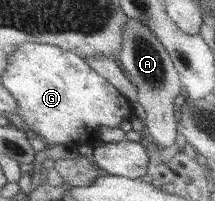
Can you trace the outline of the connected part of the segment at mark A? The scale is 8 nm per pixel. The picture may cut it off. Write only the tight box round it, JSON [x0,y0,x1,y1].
[119,18,184,149]

